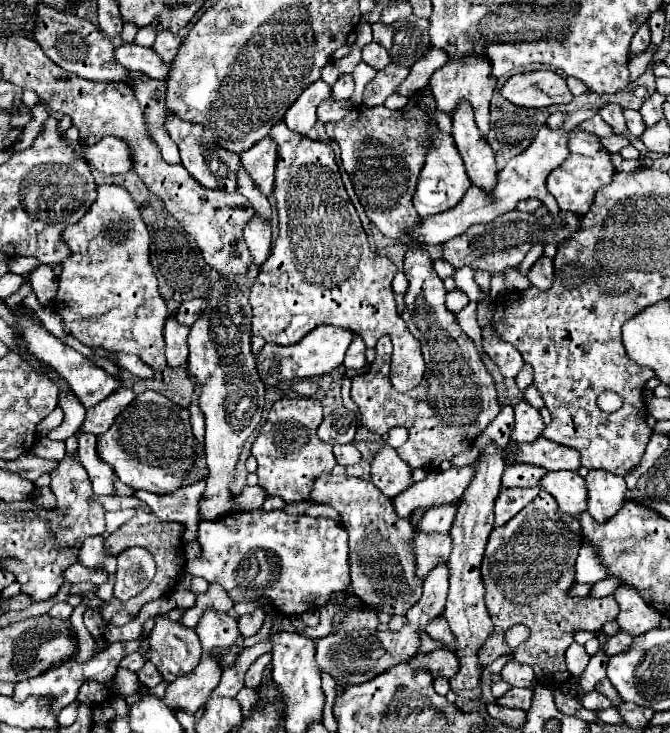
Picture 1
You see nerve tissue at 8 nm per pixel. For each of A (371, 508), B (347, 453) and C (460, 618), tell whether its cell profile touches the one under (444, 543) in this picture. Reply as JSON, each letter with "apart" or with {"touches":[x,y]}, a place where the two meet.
{"A":{"touches":[414,557]},"B":"apart","C":{"touches":[452,546]}}

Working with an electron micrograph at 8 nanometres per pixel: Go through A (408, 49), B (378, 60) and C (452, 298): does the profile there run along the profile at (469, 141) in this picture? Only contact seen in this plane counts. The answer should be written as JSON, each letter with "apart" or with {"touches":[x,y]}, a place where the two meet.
{"A":"apart","B":"apart","C":"apart"}

